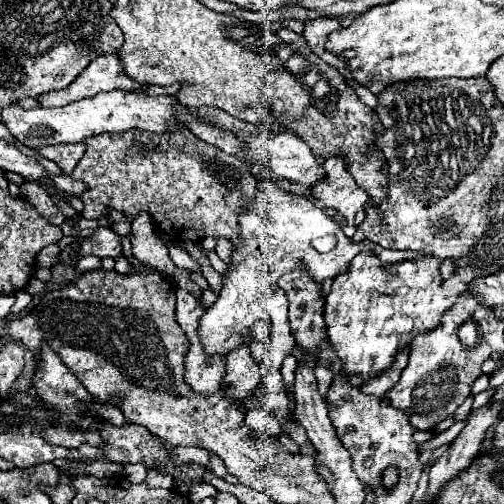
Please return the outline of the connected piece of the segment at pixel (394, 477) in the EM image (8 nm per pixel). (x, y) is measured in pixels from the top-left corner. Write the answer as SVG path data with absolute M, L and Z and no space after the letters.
M390 465L390 467L384 469L384 473L382 473L382 485L384 485L386 489L392 489L396 483L398 483L398 469L396 469L394 465Z

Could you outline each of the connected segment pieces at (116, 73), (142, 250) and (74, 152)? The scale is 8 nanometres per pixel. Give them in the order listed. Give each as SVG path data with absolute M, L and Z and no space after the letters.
M116 53L96 57L94 63L90 63L80 73L80 77L74 79L66 89L40 95L38 105L46 107L46 109L48 107L62 107L62 105L68 105L68 103L78 101L82 97L92 97L96 93L112 91L112 89L122 89L122 91L142 89L142 85L138 85L136 81L130 81L130 77L126 77Z
M140 213L132 225L134 225L134 237L130 237L130 241L134 257L144 265L154 267L158 273L170 279L178 289L186 289L196 299L200 299L202 297L200 287L190 279L188 269L180 269L174 265L174 261L168 255L168 247L156 235L152 217L148 213Z
M82 143L76 144L59 144L59 145L44 145L44 149L34 149L38 151L40 157L48 159L48 161L54 161L64 174L70 175L74 169L74 165L82 159L82 153L84 153L84 145Z

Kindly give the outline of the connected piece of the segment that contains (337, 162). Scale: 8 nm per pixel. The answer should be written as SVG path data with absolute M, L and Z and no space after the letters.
M330 157L324 163L328 179L322 185L314 185L312 195L318 203L342 213L348 225L354 225L354 215L364 207L368 195L356 185L342 157Z

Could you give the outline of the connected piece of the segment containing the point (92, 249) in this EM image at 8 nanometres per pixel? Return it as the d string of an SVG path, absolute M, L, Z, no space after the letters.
M98 227L94 231L94 237L86 239L74 239L80 243L80 257L84 255L96 255L96 257L118 257L122 255L122 241L118 235L112 233L108 227Z

